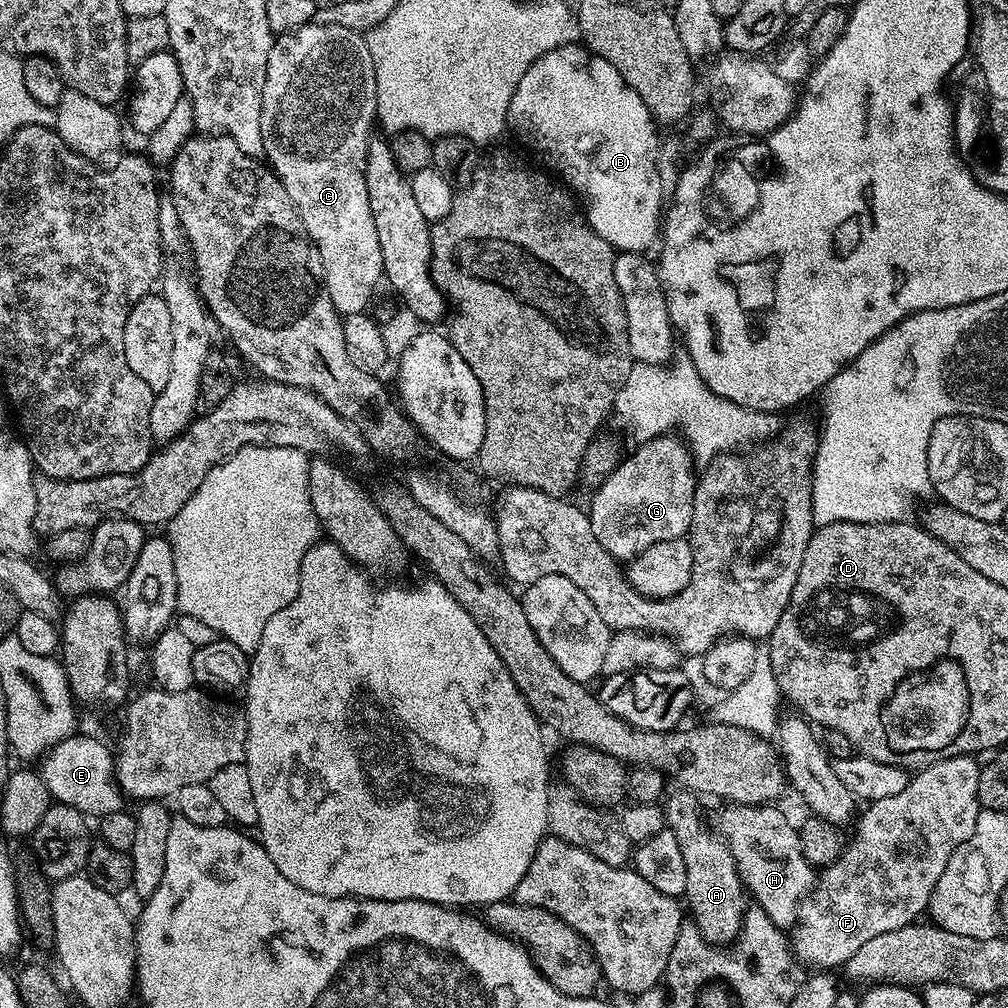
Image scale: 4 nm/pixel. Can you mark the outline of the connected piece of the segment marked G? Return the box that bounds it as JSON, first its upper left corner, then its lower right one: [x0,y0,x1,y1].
[586,434,698,562]

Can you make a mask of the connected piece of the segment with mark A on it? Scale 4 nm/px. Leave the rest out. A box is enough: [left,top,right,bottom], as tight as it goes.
[662,790,746,946]

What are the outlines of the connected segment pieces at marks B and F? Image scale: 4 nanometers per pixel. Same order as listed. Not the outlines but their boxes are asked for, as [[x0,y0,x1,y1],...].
[[507,43,666,253],[790,756,981,970]]

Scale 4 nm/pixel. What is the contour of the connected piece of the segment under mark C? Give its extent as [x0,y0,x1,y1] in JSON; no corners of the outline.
[262,24,384,317]

